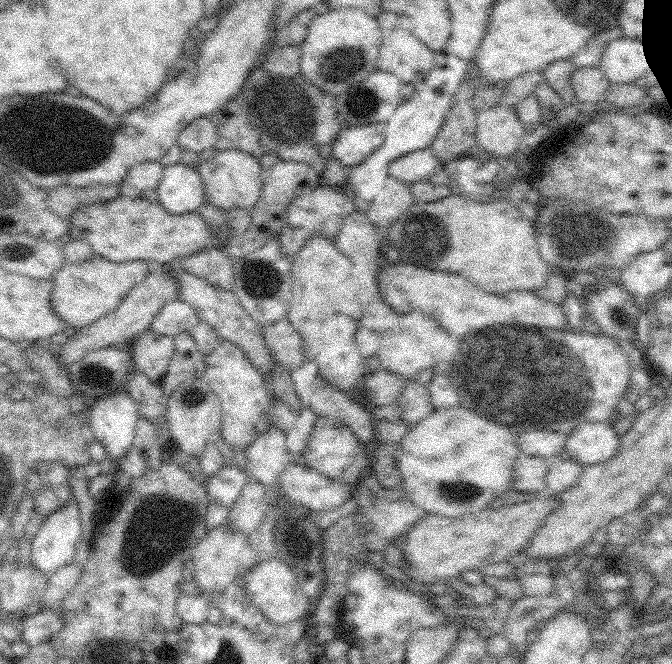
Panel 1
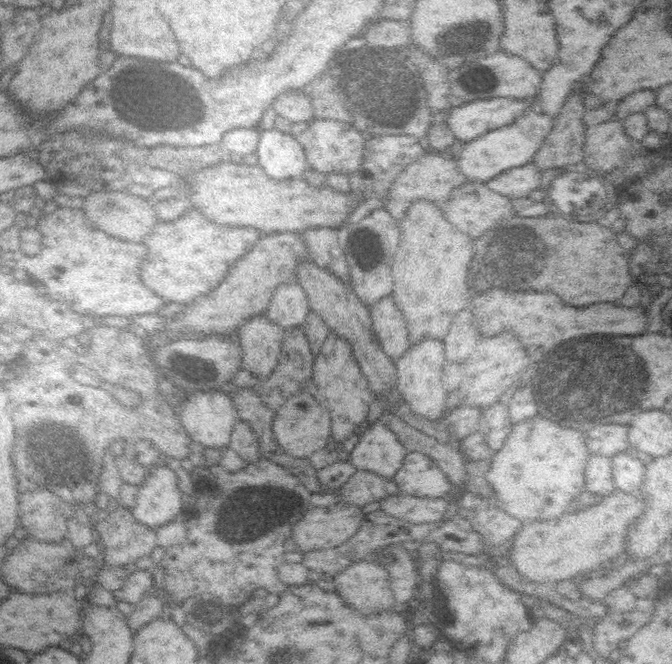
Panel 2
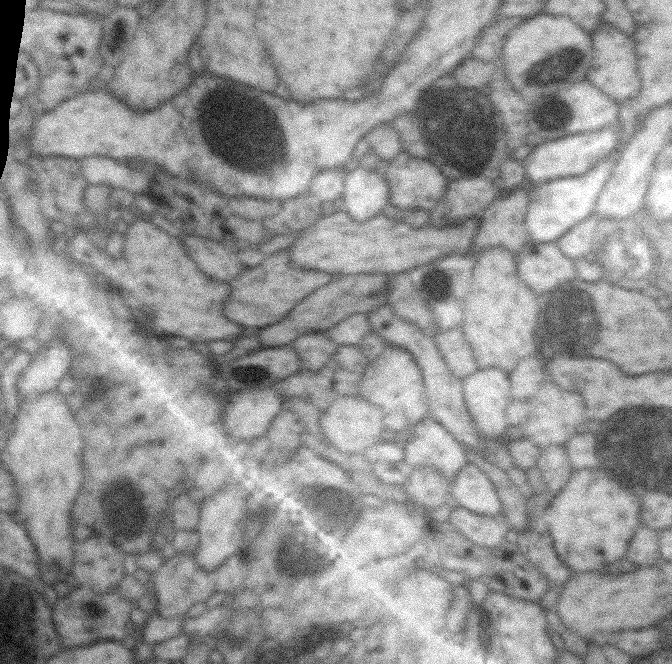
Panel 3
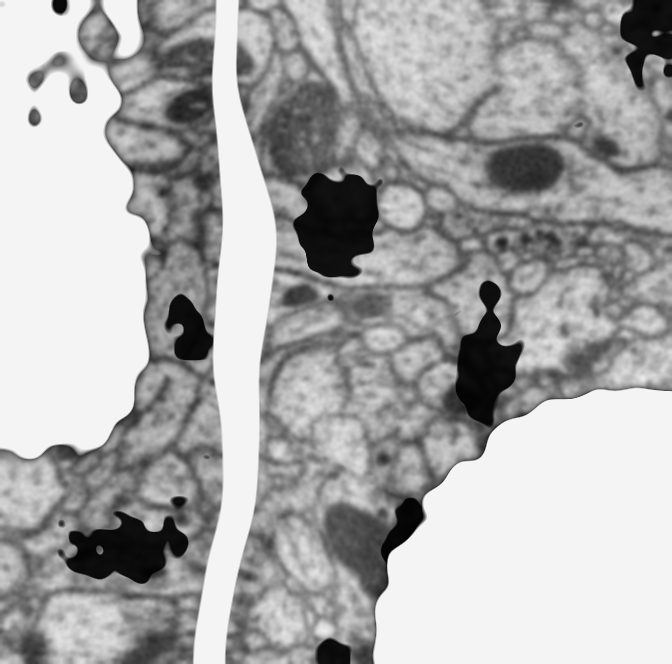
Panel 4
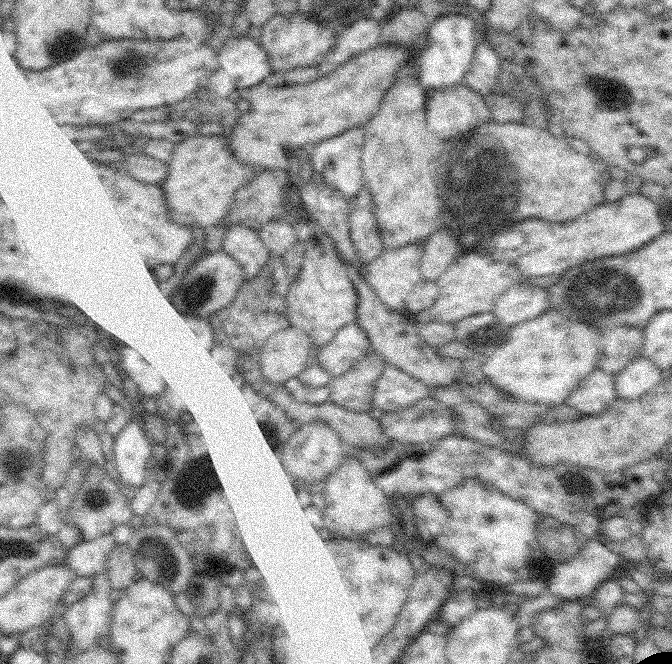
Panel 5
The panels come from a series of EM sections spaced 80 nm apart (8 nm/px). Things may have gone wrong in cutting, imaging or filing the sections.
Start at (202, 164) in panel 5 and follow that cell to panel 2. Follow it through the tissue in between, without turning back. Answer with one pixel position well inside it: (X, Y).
(188, 256)

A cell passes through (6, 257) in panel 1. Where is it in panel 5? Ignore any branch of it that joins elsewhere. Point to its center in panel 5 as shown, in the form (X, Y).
(148, 170)

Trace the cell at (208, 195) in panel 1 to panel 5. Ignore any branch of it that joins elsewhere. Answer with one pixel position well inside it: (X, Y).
(293, 42)

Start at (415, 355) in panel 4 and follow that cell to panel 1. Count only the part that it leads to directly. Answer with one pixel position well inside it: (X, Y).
(152, 351)

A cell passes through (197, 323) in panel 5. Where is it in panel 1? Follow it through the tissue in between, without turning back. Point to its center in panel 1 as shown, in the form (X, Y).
(114, 420)

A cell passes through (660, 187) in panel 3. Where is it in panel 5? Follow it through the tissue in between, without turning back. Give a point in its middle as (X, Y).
(554, 6)

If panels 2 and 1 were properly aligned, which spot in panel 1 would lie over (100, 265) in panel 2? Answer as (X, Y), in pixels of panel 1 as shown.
(25, 298)

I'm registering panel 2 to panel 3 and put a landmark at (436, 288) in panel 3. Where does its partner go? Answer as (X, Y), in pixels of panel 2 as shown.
(365, 246)

